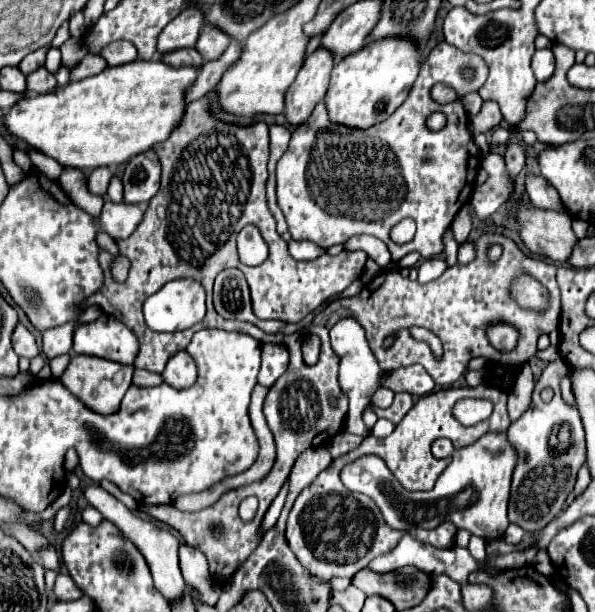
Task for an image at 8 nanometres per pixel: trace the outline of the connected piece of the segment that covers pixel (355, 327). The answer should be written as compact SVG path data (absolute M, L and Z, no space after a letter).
M342 318L340 322L334 324L334 328L330 330L330 342L332 342L332 350L334 354L340 358L340 372L338 372L338 382L342 392L348 398L350 410L348 410L348 426L346 430L350 430L352 434L360 434L360 436L368 436L368 428L362 422L362 412L364 408L370 404L372 394L380 388L380 380L384 376L384 370L380 368L378 360L374 358L366 334L360 328L358 320L354 318Z

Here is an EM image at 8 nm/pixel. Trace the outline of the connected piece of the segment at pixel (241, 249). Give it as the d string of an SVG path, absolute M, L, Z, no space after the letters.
M252 224L242 228L242 232L238 234L238 254L242 264L246 266L258 266L268 258L268 244Z

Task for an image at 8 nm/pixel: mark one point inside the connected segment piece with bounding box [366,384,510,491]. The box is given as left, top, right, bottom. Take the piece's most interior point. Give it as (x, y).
(407, 453)

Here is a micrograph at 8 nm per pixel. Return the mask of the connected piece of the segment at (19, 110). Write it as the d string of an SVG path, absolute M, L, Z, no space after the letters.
M134 60L122 66L108 66L96 76L70 82L68 86L56 88L54 92L22 98L4 116L4 124L14 136L22 138L28 146L52 156L62 166L82 170L92 170L98 166L114 168L170 138L170 132L178 128L182 116L186 114L186 88L194 84L198 74L200 68L196 66L172 68L162 60Z

